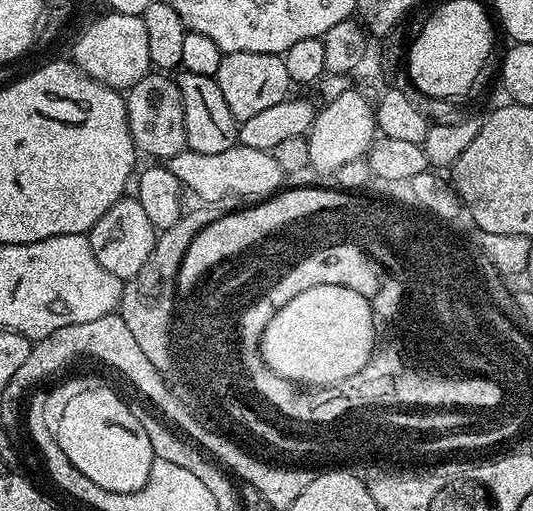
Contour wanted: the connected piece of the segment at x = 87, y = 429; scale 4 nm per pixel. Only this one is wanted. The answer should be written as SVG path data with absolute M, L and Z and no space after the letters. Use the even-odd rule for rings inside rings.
M110 387L107 392L87 392L79 400L71 400L67 416L63 416L63 446L65 458L89 478L110 492L132 493L147 484L151 467L156 459L144 426L134 417L133 407L123 396Z

